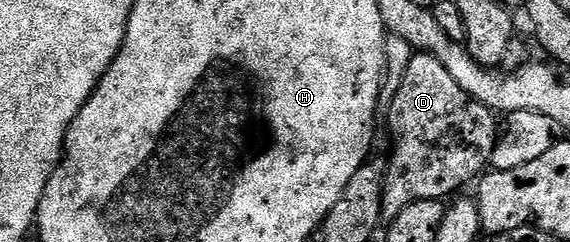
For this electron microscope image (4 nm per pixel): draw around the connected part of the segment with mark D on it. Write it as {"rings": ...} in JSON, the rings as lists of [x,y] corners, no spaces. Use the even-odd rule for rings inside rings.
{"rings":[[[418,51],[413,54],[404,73],[403,83],[388,108],[390,133],[394,136],[394,154],[386,165],[386,181],[382,185],[383,222],[394,221],[396,215],[404,211],[404,207],[417,201],[446,199],[449,193],[464,188],[470,180],[473,182],[491,164],[494,147],[500,136],[500,125],[494,122],[495,114],[472,100],[431,53]]]}

